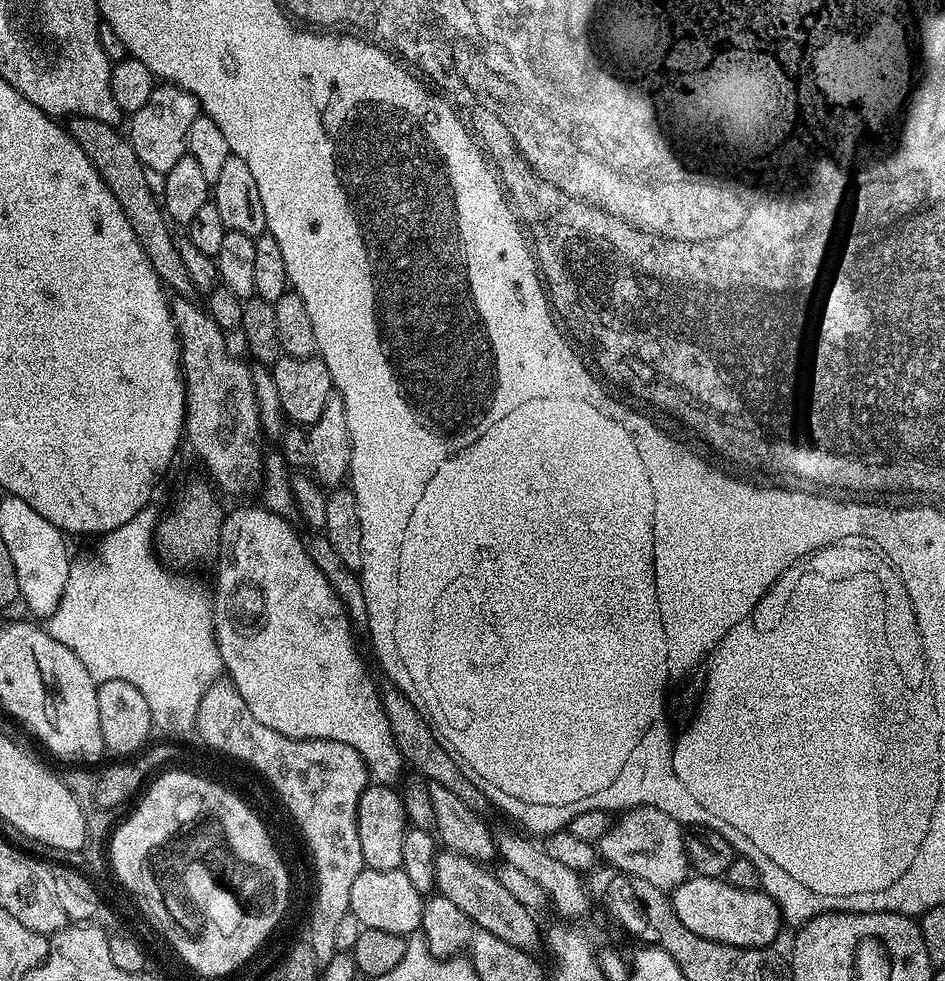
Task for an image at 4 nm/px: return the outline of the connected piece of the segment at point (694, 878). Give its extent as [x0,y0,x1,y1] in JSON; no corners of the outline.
[671,875,782,949]

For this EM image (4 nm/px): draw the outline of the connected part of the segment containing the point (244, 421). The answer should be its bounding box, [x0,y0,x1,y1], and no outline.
[170,295,266,496]

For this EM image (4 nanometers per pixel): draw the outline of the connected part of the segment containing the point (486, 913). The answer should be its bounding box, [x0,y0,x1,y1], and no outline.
[435,851,542,953]

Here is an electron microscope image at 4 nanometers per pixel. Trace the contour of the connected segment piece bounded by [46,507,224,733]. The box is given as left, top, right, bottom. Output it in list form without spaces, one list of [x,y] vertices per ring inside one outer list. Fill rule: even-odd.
[[[151,507],[144,508],[138,514],[134,514],[134,518],[130,518],[130,522],[122,522],[122,526],[118,526],[112,532],[103,533],[102,541],[98,554],[92,558],[88,556],[80,556],[73,559],[70,563],[70,574],[66,578],[66,590],[62,594],[62,602],[58,606],[58,610],[52,616],[47,617],[46,627],[48,633],[58,642],[62,642],[62,646],[66,646],[70,650],[74,650],[74,654],[78,654],[78,662],[82,662],[82,666],[86,666],[86,670],[90,670],[90,678],[94,681],[102,680],[125,680],[134,686],[138,686],[138,690],[142,690],[142,698],[146,698],[146,706],[150,706],[150,714],[152,715],[152,723],[157,729],[160,728],[164,732],[192,732],[196,723],[196,715],[198,708],[202,702],[202,698],[210,690],[210,686],[221,679],[224,663],[220,657],[218,650],[218,642],[216,641],[216,617],[214,615],[214,604],[204,593],[204,588],[196,580],[183,580],[183,575],[177,574],[171,567],[165,566],[155,547],[154,547],[154,516],[152,520]]]

